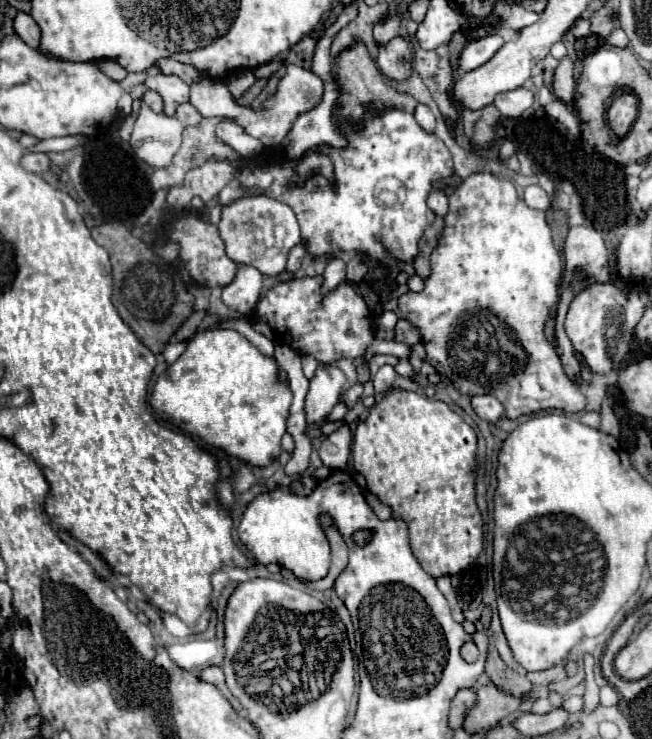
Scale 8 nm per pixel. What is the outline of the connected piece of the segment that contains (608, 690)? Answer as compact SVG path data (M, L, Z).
M605 685L605 687L601 687L601 705L605 705L605 707L611 707L611 705L617 705L617 701L619 701L619 693L617 693L617 689L613 687L613 685Z

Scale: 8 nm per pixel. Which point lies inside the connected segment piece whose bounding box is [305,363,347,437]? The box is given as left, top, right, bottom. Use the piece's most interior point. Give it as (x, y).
(327, 383)

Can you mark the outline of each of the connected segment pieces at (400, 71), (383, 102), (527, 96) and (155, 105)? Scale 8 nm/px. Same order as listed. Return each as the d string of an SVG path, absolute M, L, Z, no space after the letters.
M393 37L389 43L379 45L377 65L389 79L401 81L411 73L411 49L403 37Z
M357 43L353 49L343 51L335 59L335 67L337 67L337 79L339 79L341 89L343 89L343 95L337 99L341 117L357 121L363 115L365 107L375 107L375 109L399 107L399 109L413 113L413 109L417 105L415 99L409 93L399 93L397 89L391 87L391 83L377 71L377 67L375 67L375 63L373 63L373 59L371 59L371 55L363 43Z
M519 87L499 93L493 103L505 117L521 117L521 113L525 113L533 105L533 93L525 87Z
M147 91L145 97L143 97L143 103L149 105L153 111L163 111L163 99L161 99L161 95L155 93L155 91Z

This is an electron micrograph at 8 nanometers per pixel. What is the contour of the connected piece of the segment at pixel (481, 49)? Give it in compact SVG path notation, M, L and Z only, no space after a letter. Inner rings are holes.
M497 33L471 39L467 43L467 47L463 49L463 53L461 53L459 67L465 69L465 71L471 71L471 69L481 67L483 63L487 63L503 47L503 43L505 43L503 37L497 35Z

